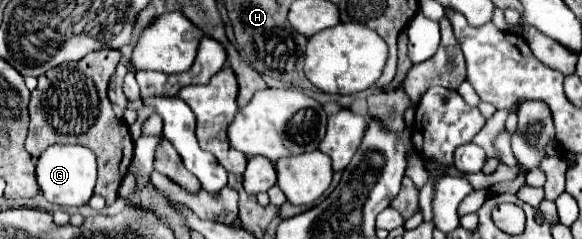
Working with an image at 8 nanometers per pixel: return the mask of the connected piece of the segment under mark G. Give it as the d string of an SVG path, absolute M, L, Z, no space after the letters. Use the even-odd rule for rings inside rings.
M49 146L37 160L37 182L45 198L59 206L83 206L93 196L97 180L95 154L87 146Z

